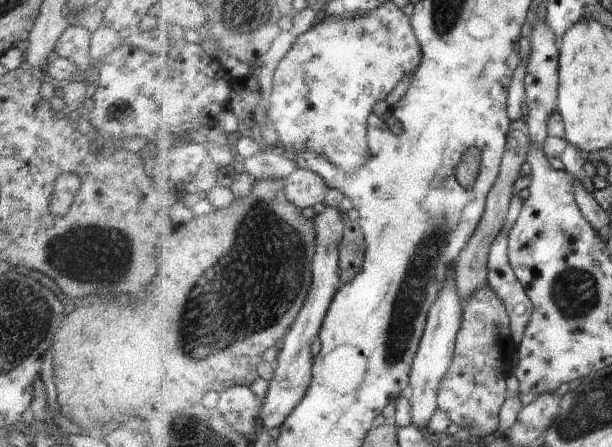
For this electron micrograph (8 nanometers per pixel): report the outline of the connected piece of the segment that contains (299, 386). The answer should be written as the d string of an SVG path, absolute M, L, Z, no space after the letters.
M328 206L315 217L319 227L317 254L315 255L315 280L307 304L295 324L281 342L280 354L275 362L275 375L261 409L261 422L266 429L281 428L290 414L302 403L314 381L315 359L312 345L320 335L331 305L343 287L341 278L341 243L345 238L347 218L342 217L342 209Z

